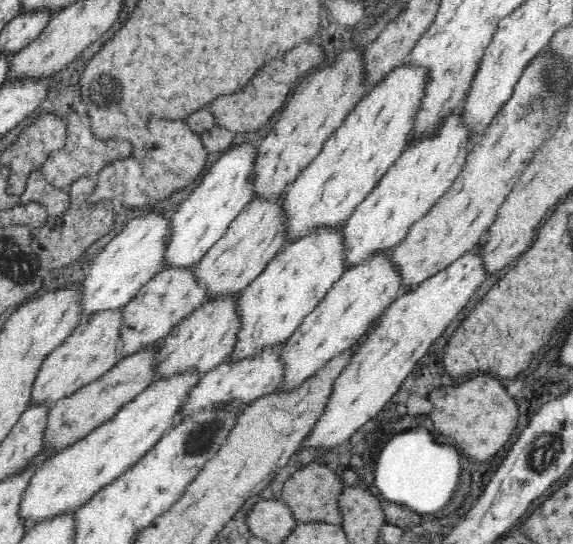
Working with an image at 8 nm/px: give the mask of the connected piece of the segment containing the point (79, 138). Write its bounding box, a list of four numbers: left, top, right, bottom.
[41,111,132,189]

